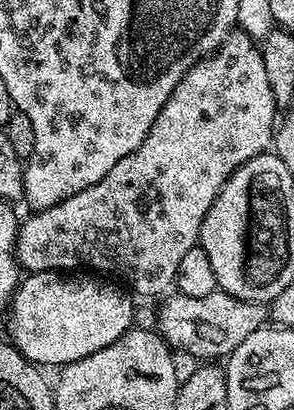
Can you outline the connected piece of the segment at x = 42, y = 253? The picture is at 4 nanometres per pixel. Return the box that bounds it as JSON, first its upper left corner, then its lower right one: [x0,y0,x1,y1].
[17,30,278,297]

